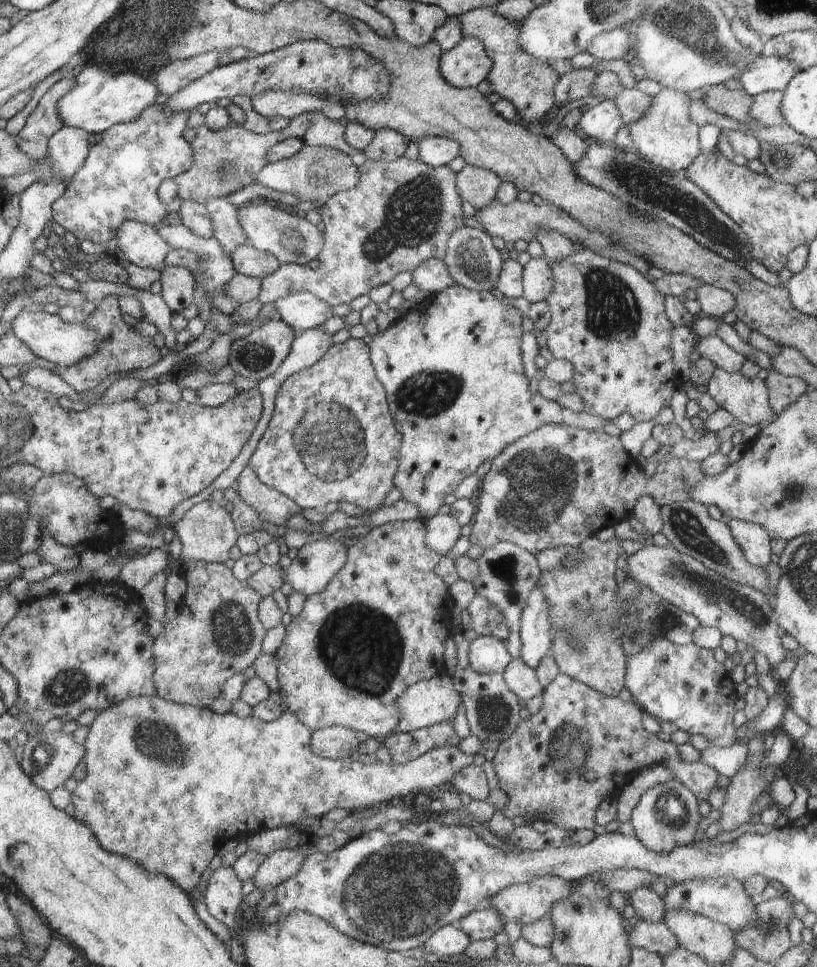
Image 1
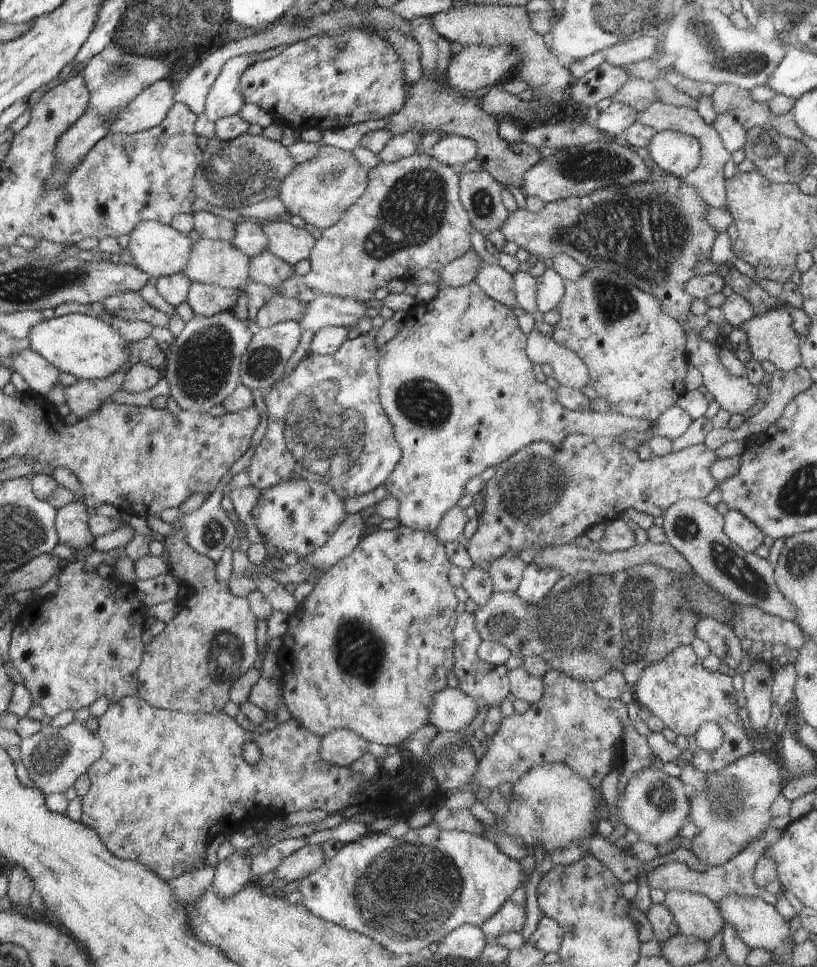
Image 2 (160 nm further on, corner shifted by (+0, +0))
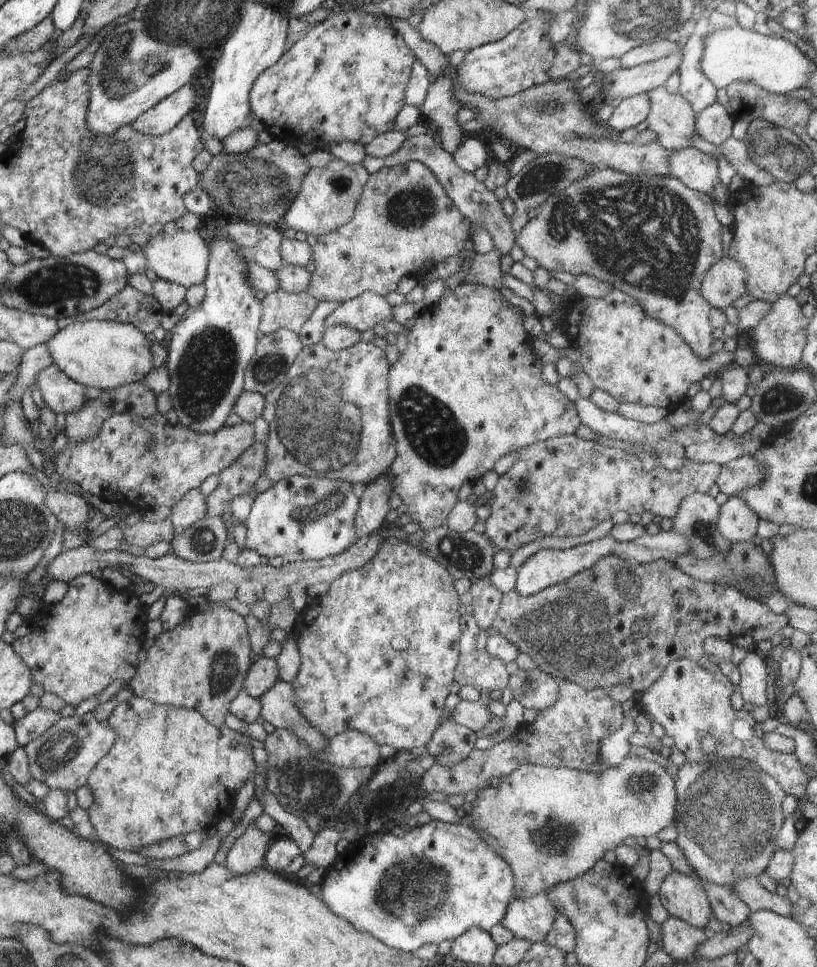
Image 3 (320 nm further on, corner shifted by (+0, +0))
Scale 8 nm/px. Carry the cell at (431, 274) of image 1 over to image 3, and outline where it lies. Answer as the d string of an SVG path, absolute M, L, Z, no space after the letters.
M497 249L482 254L476 253L470 266L470 272L465 275L464 282L484 285L497 291L505 286L502 281L501 252Z

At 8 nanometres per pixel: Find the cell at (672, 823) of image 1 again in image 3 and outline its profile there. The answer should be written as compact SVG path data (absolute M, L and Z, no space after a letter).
M629 754L624 760L615 767L602 768L599 773L588 771L579 771L569 769L568 767L547 767L544 765L522 765L513 770L509 775L501 776L500 786L484 787L481 791L474 793L469 799L472 804L472 810L468 815L468 821L471 827L478 833L479 837L491 846L491 849L502 857L502 860L508 864L513 872L515 887L513 888L512 897L514 899L525 899L535 897L537 894L548 894L555 886L577 879L586 874L598 861L603 860L603 854L608 850L614 850L616 846L624 844L622 840L632 836L632 838L647 838L654 836L662 829L670 828L669 826L675 822L676 814L676 787L675 782L664 767L660 766L656 761L646 759L638 755Z

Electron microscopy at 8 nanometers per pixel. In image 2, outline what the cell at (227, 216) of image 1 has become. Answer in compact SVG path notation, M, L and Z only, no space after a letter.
M240 220L235 224L236 236L232 243L242 254L253 259L268 252L269 240L261 225L254 220Z

